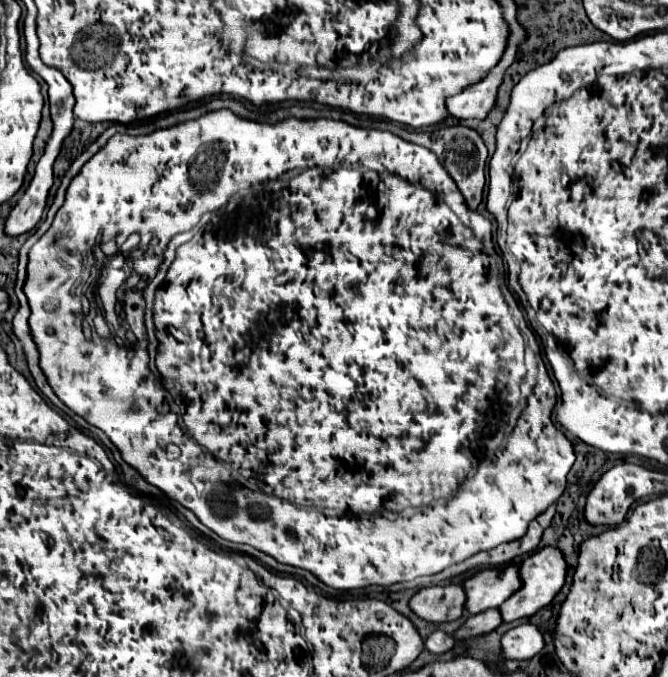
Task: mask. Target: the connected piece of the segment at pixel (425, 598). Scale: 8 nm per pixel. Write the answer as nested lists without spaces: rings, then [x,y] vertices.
[[[450,583],[444,587],[436,585],[420,589],[412,597],[410,607],[418,617],[426,621],[444,623],[462,617],[464,601],[466,601],[466,591],[462,591],[462,583]]]

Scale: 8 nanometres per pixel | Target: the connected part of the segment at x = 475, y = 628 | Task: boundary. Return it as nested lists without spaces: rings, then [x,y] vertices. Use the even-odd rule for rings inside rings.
[[[488,609],[488,611],[482,611],[482,613],[478,613],[478,615],[468,617],[468,621],[454,633],[454,637],[456,637],[456,639],[478,637],[478,635],[484,635],[484,633],[494,631],[500,623],[502,623],[500,611],[498,611],[498,609]]]

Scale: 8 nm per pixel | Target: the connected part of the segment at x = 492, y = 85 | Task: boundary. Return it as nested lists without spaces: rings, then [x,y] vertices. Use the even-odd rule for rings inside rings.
[[[508,41],[504,57],[480,83],[446,99],[448,111],[458,119],[486,119],[496,105],[498,87],[502,85],[506,69],[516,61],[516,53],[518,53],[518,45]]]

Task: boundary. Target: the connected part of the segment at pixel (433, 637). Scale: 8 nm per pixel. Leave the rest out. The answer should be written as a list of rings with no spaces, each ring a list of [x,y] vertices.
[[[432,631],[426,639],[426,649],[432,651],[432,653],[444,653],[448,649],[454,647],[454,637],[446,631]]]

